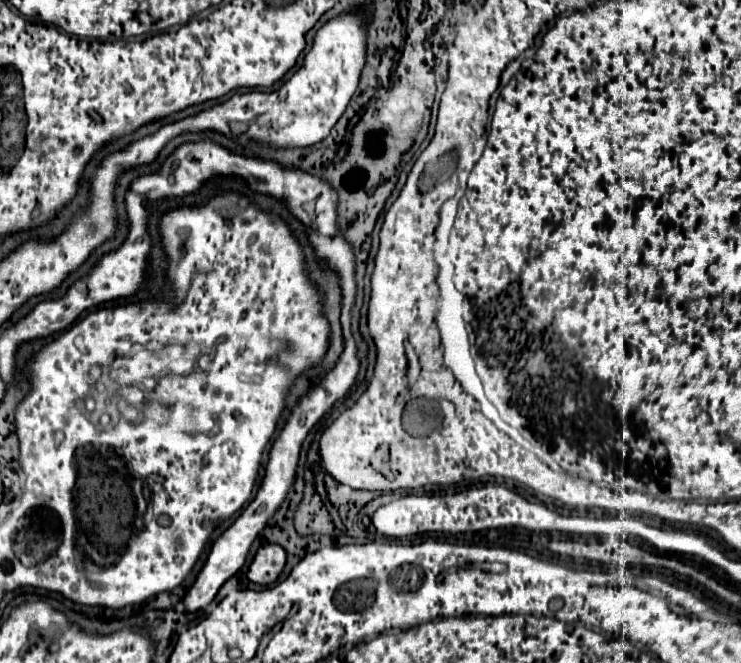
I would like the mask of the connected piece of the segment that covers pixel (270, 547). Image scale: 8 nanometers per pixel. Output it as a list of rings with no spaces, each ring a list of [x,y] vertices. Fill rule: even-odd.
[[[263,544],[249,564],[247,578],[253,584],[273,584],[285,566],[285,550],[279,544]]]

